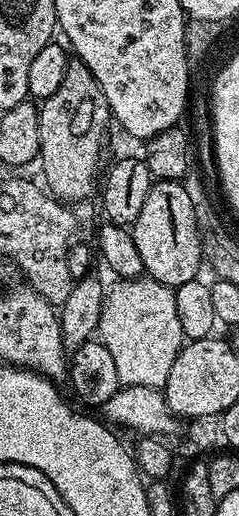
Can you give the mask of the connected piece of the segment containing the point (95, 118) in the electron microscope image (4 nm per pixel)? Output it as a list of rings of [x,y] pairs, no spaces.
[[[68,61],[60,87],[56,87],[56,92],[41,102],[38,118],[38,157],[42,161],[41,180],[45,188],[63,203],[84,200],[93,189],[95,192],[100,177],[98,164],[102,161],[102,144],[106,141],[106,128],[112,125],[112,118],[104,91],[100,91],[100,83],[96,83],[92,71],[88,71],[83,61]]]

